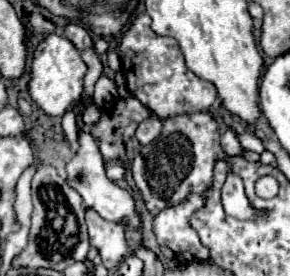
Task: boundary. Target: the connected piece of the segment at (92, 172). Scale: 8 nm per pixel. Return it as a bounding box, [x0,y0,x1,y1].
[66,133,140,225]

